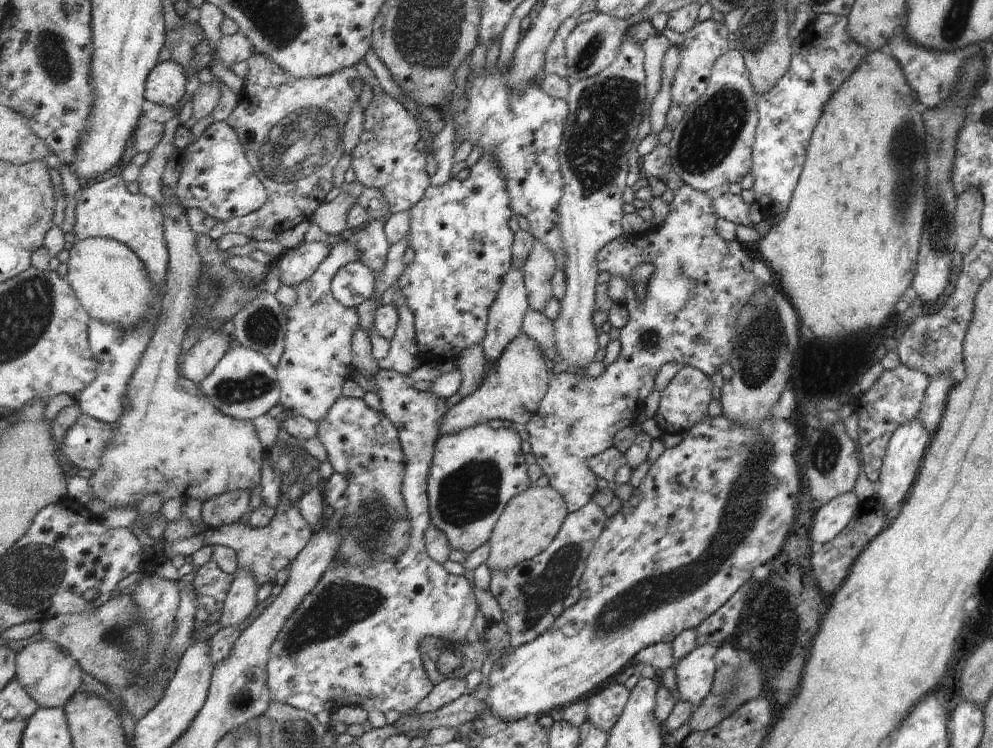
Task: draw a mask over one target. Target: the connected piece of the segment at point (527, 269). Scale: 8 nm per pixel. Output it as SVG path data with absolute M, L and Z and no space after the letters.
M535 239L530 256L522 268L530 309L542 311L547 306L549 298L553 297L553 292L551 292L553 278L551 276L555 274L556 268L554 251L546 243Z

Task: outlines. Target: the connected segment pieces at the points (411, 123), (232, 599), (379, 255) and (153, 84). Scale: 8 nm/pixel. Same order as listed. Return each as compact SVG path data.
M384 90L373 96L364 115L360 140L351 153L351 168L356 181L364 188L379 190L389 204L392 215L411 211L423 200L432 184L426 170L428 156L423 151L417 151L417 142L421 140L417 120L401 101L392 98Z
M237 570L235 581L229 590L223 614L219 620L221 627L231 627L245 622L253 610L257 608L257 591L260 589L256 584L254 575L246 571Z
M369 220L348 239L359 252L359 262L371 268L376 276L385 269L391 246L386 236L386 222Z
M172 61L161 62L146 83L146 100L165 107L180 107L187 94L187 74Z

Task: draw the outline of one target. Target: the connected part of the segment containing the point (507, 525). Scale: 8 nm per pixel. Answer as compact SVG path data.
M550 485L543 488L533 486L531 490L515 496L507 504L488 543L490 556L486 565L491 575L505 573L527 560L540 556L555 541L568 514L563 496Z

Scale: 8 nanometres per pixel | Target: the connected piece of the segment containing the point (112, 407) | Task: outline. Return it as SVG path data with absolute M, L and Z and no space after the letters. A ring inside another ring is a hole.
M148 317L146 324L138 329L136 334L126 334L114 325L89 319L87 342L89 342L89 350L97 360L98 369L95 381L78 396L78 406L84 414L110 424L117 423L121 419L124 414L123 406L127 406L129 382L156 332L157 325L150 324L153 319L157 317Z

